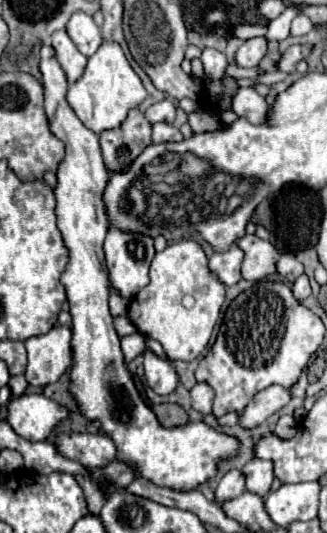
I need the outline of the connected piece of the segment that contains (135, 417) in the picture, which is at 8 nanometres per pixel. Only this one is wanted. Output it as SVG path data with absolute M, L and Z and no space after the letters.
M50 44L40 46L40 74L42 74L42 86L44 86L44 112L50 122L52 134L64 142L66 154L58 166L56 178L58 184L54 188L56 194L56 216L58 216L58 228L62 232L64 244L70 252L70 262L62 274L62 284L68 294L68 304L70 304L70 314L72 314L72 372L70 372L70 390L80 402L82 412L90 420L100 420L100 428L106 436L114 440L118 446L118 460L124 460L132 464L138 470L138 476L154 482L156 486L172 488L172 490L194 490L206 480L214 478L218 474L218 462L220 460L230 460L240 454L240 440L236 436L218 432L210 428L204 422L188 422L178 428L162 428L154 412L144 404L144 400L138 396L138 390L134 386L134 380L130 372L126 370L124 356L120 350L120 338L112 326L112 316L108 312L108 274L106 274L106 262L104 262L104 252L102 244L108 234L108 218L106 218L106 208L102 202L102 190L108 184L108 172L102 162L102 152L98 146L98 136L88 130L80 118L74 114L70 104L66 102L66 90L68 90L68 80L56 62L54 48Z

